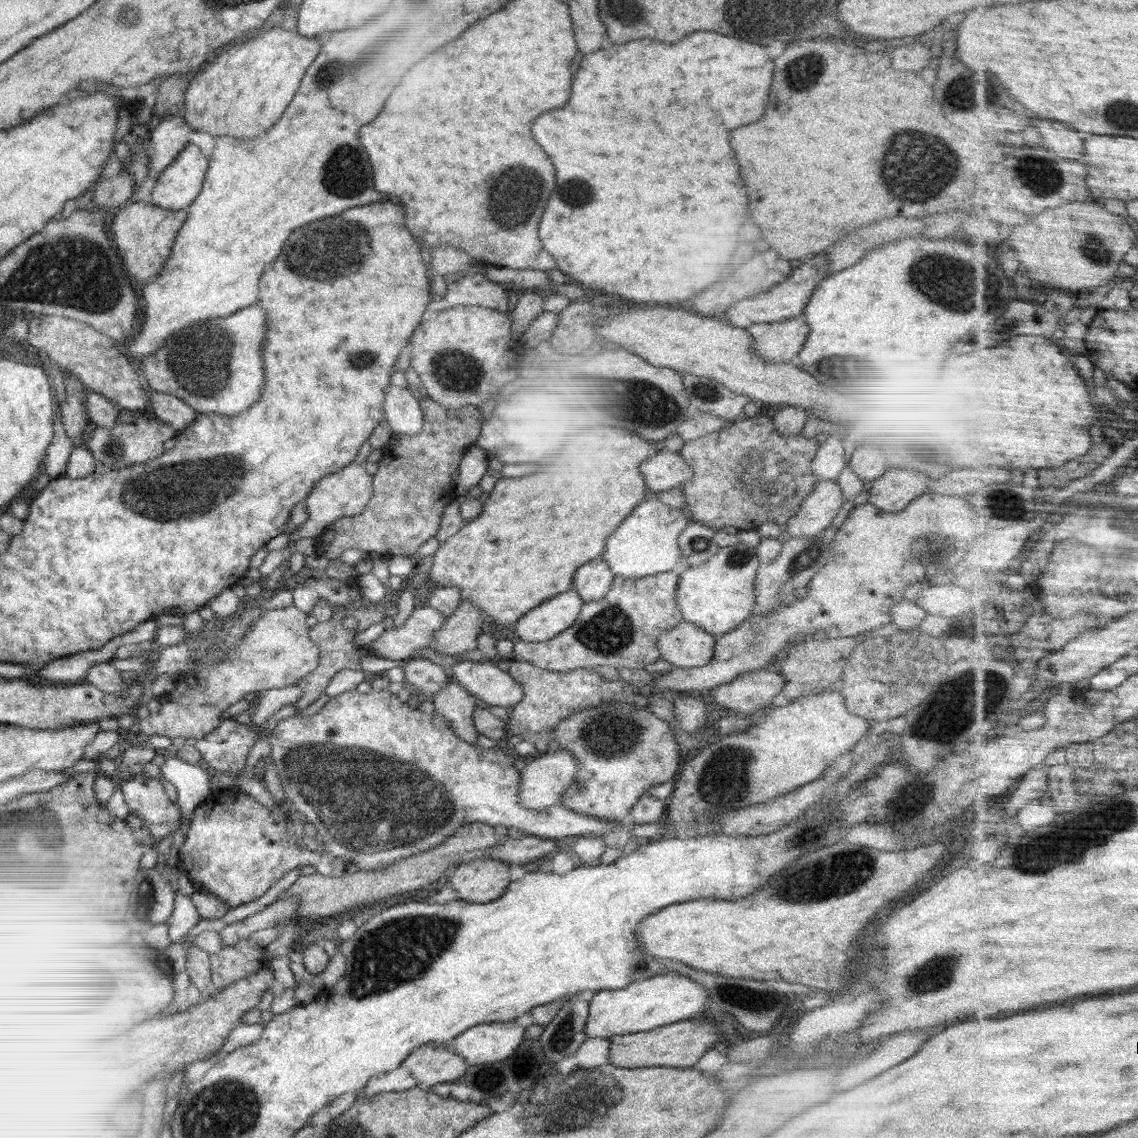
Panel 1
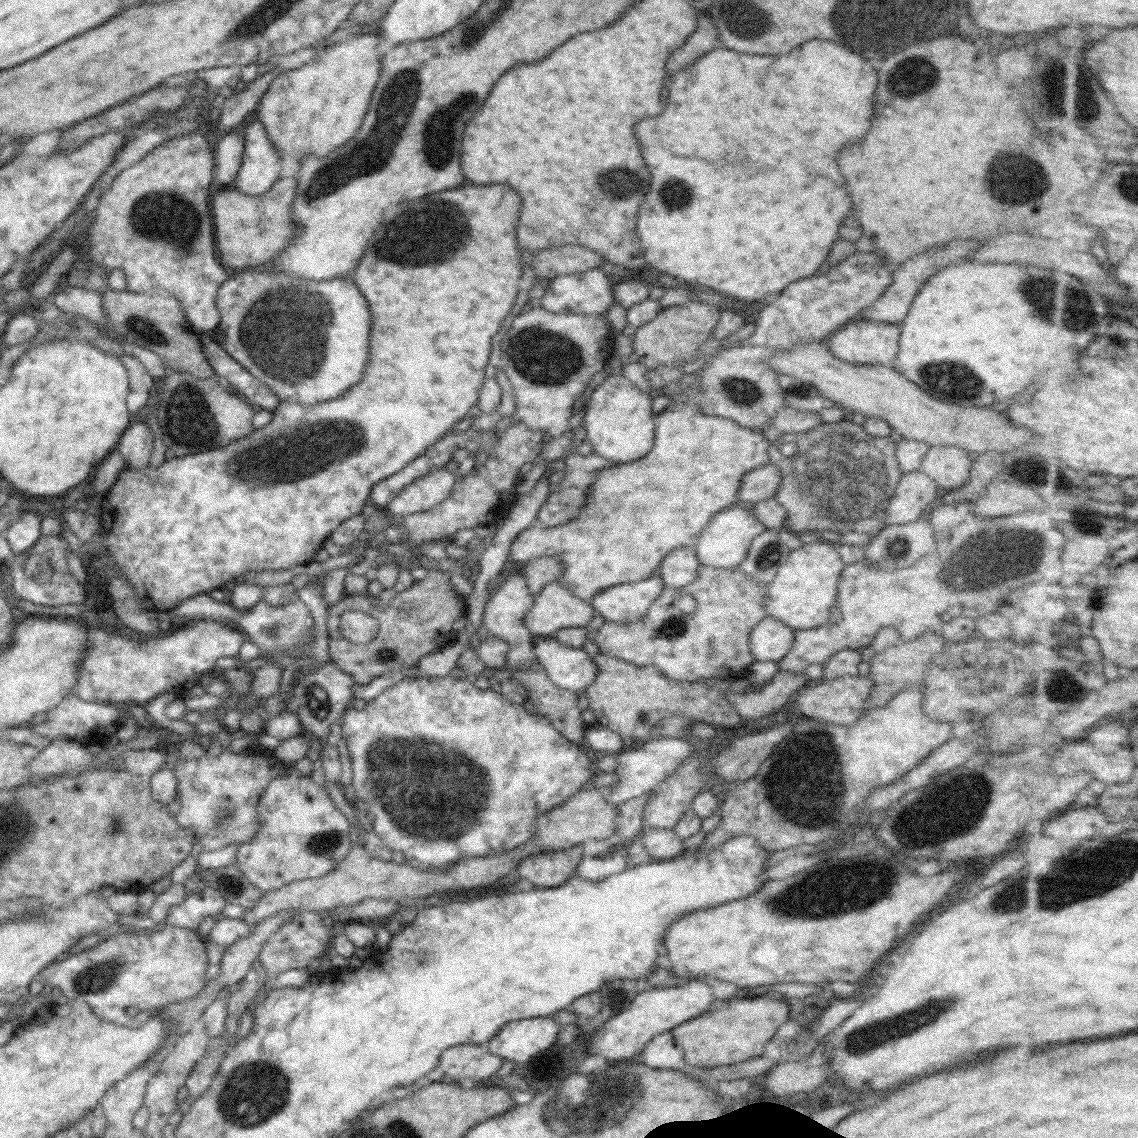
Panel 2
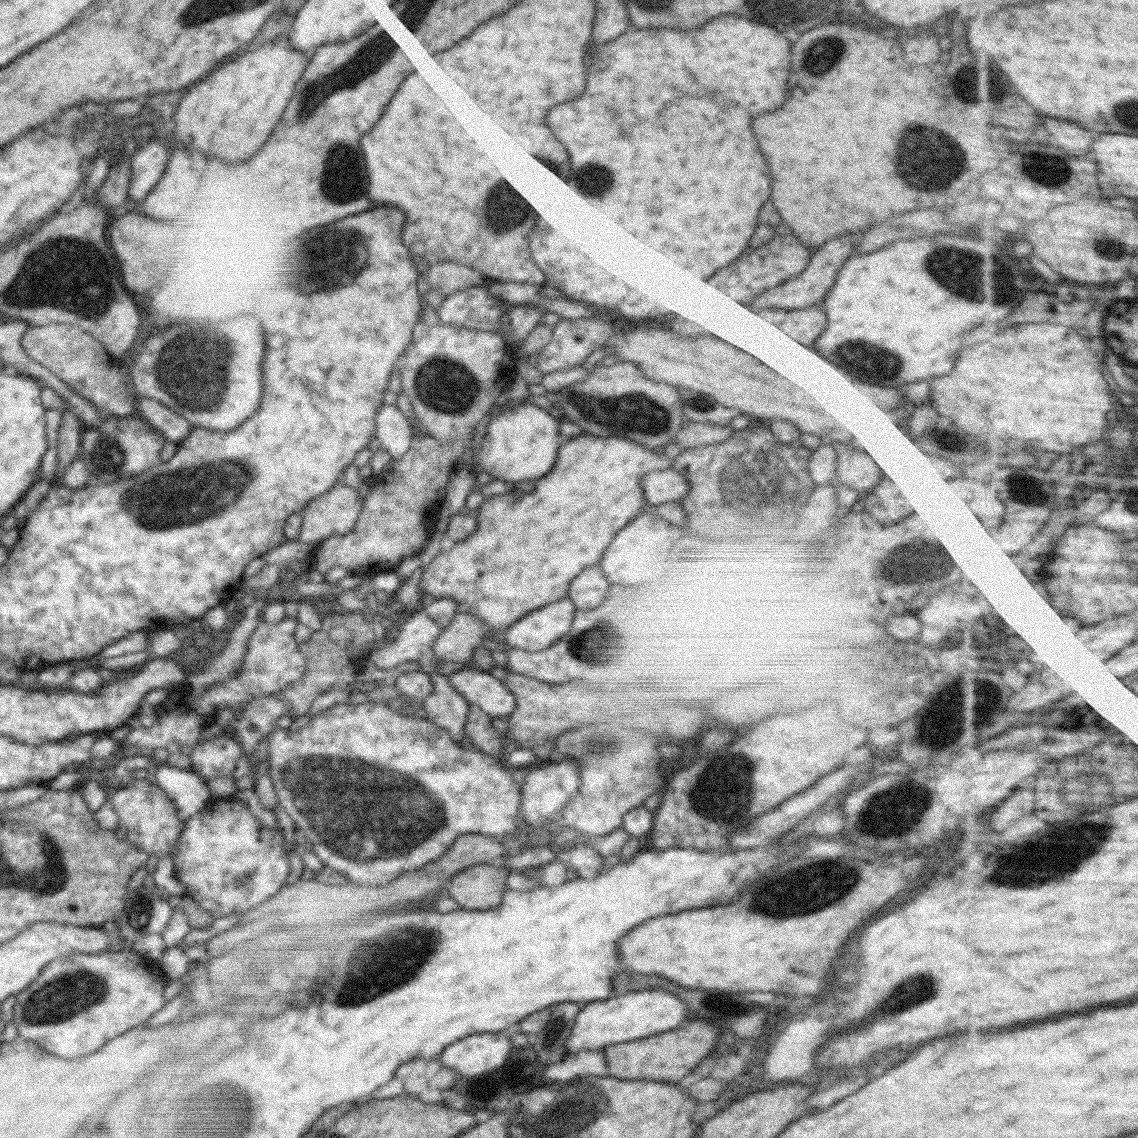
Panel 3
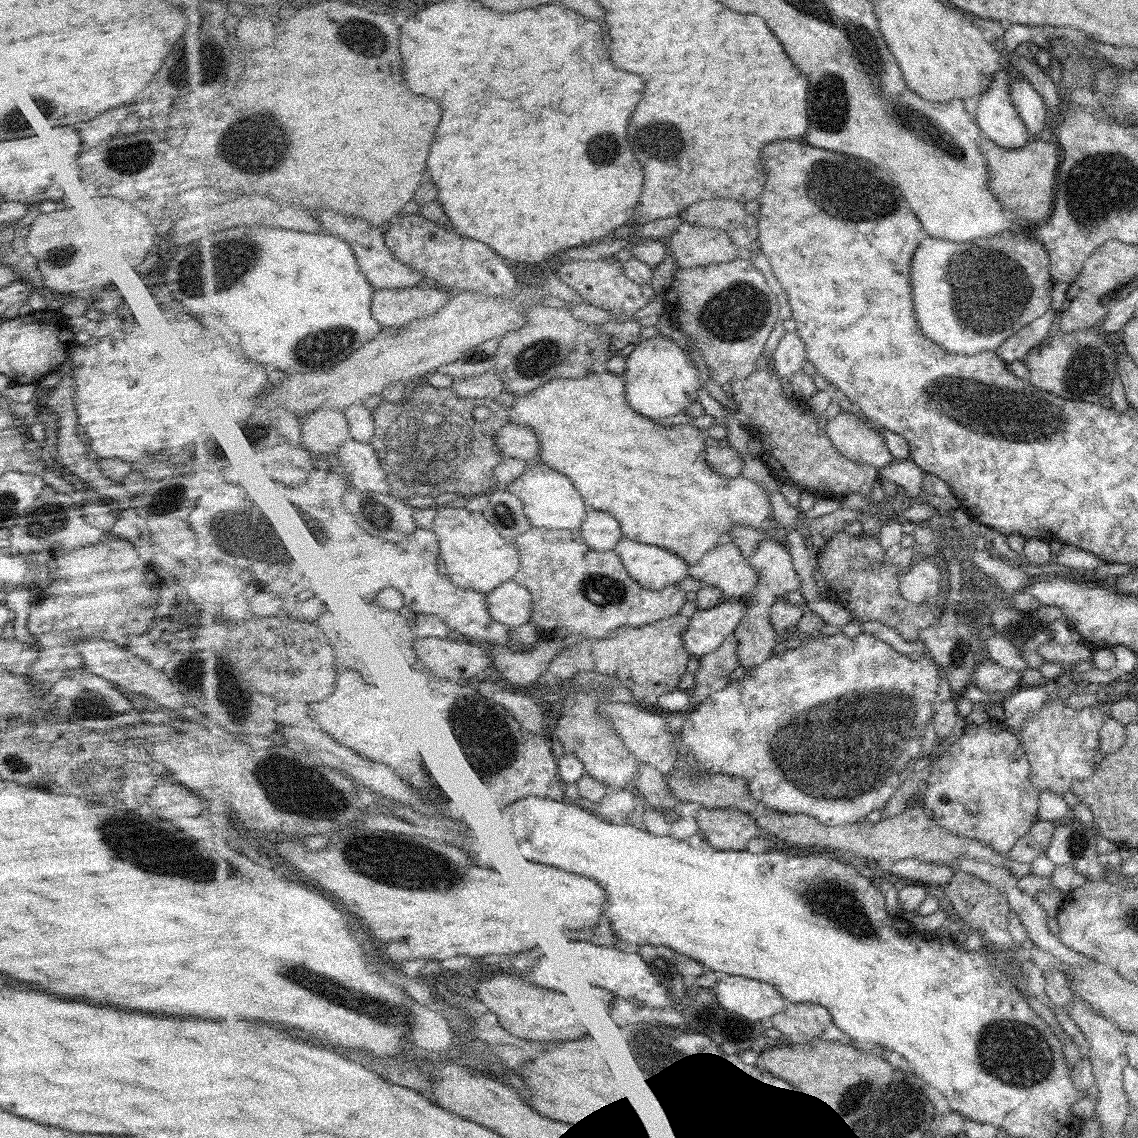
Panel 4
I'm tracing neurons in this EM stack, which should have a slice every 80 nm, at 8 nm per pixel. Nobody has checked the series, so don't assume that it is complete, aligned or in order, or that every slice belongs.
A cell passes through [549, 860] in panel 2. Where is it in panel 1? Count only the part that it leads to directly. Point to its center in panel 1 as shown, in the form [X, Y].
[485, 880]

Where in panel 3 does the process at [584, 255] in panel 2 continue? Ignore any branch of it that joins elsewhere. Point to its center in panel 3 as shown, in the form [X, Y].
[448, 279]

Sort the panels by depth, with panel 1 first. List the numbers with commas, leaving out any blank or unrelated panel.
1, 3, 4, 2

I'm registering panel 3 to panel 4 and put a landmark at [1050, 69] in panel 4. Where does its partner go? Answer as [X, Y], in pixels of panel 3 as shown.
[115, 147]

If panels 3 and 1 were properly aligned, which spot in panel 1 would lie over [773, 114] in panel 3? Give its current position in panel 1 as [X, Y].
[758, 131]

